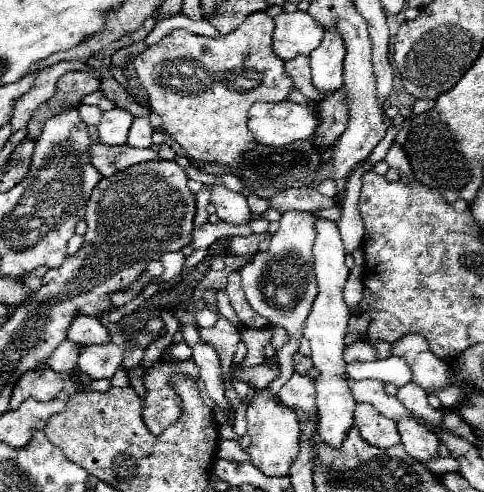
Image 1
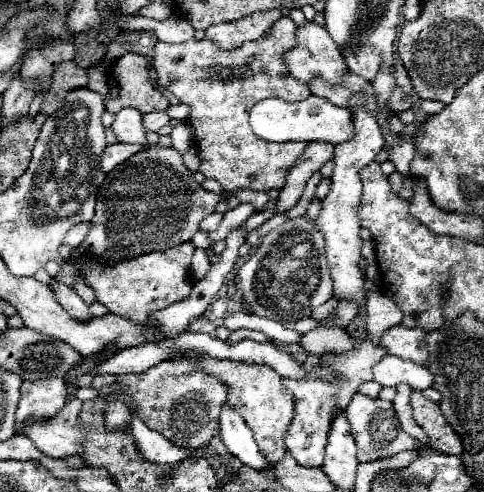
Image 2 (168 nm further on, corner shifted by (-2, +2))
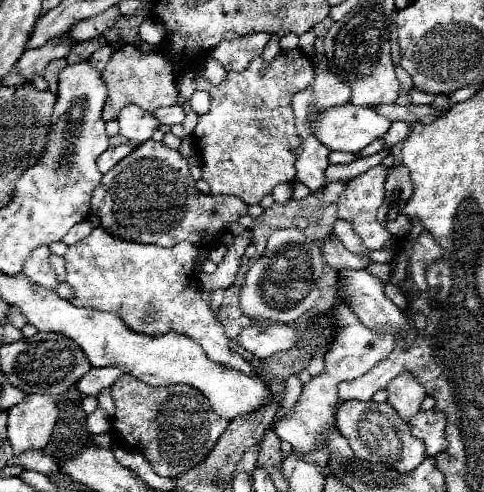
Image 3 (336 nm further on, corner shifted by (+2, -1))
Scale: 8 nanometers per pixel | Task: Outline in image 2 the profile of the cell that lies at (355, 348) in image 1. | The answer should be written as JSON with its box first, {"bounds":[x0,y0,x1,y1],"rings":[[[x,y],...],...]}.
{"bounds":[300,326,354,354],"rings":[[[318,326],[306,334],[302,334],[300,346],[308,354],[322,354],[322,352],[346,352],[354,346],[354,340],[342,328],[324,328]]]}

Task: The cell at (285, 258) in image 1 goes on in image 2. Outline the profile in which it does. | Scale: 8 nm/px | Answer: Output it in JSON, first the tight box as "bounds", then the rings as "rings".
{"bounds":[238,216,332,324],"rings":[[[304,216],[288,220],[286,230],[290,234],[266,234],[262,244],[250,256],[250,260],[244,262],[242,268],[238,270],[238,280],[242,284],[242,298],[250,306],[250,312],[262,318],[284,322],[284,324],[308,318],[312,310],[318,308],[322,302],[330,300],[330,294],[332,294],[332,278],[330,278],[328,262],[324,256],[322,234],[318,234],[318,230],[314,230],[314,224],[306,220]]]}

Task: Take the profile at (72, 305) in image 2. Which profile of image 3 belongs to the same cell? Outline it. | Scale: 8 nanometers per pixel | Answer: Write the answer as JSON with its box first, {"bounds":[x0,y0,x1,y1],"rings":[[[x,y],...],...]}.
{"bounds":[24,247,60,291],"rings":[[[38,247],[30,257],[28,261],[24,263],[24,273],[36,281],[38,285],[50,289],[50,291],[56,291],[60,281],[56,279],[56,273],[52,271],[52,267],[48,265],[48,255],[50,255],[50,249],[48,247]]]}

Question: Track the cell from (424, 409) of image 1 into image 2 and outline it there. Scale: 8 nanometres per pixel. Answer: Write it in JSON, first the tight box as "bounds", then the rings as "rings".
{"bounds":[412,392,462,456],"rings":[[[422,392],[412,394],[412,408],[414,408],[414,420],[416,424],[426,432],[428,444],[442,452],[442,454],[454,454],[462,456],[462,444],[456,432],[446,422],[440,406],[436,402],[430,402],[422,396]]]}

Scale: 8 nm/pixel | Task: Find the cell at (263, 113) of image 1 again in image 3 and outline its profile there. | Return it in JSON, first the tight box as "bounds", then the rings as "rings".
{"bounds":[310,103,390,153],"rings":[[[346,103],[342,107],[334,109],[324,109],[318,113],[310,113],[310,127],[314,129],[316,139],[326,145],[330,151],[348,151],[348,153],[358,153],[366,145],[370,145],[376,137],[386,135],[390,129],[390,121],[382,115],[378,115],[372,109],[362,109],[358,105]]]}

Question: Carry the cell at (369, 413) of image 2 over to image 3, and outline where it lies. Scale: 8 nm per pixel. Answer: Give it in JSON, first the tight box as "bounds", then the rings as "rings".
{"bounds":[336,401,426,473],"rings":[[[346,401],[338,409],[336,427],[344,437],[348,439],[352,451],[358,459],[380,463],[392,469],[398,469],[400,473],[412,471],[420,465],[420,461],[426,457],[424,445],[410,433],[410,425],[394,413],[394,409],[388,403],[374,403],[374,401]]]}

